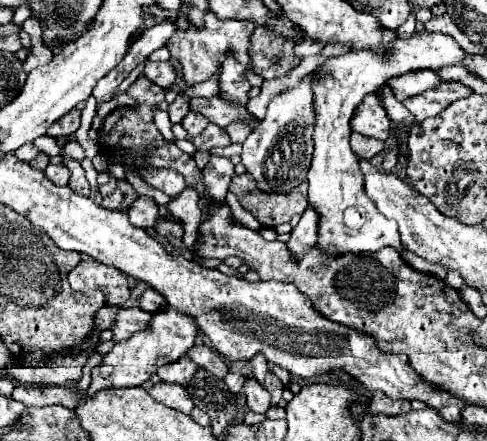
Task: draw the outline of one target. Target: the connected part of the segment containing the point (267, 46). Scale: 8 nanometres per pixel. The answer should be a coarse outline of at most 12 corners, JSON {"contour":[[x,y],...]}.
{"contour":[[266,26],[252,34],[252,70],[278,78],[300,64],[294,40]]}

